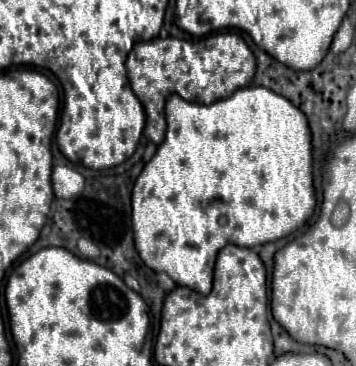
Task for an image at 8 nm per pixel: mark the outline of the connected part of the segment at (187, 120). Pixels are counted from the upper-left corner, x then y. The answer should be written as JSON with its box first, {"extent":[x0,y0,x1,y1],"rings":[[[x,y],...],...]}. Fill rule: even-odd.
{"extent":[131,86,317,294],"rings":[[[247,86],[237,90],[233,96],[217,100],[209,106],[203,104],[193,104],[183,100],[179,94],[169,96],[167,106],[167,134],[163,144],[157,148],[157,154],[145,164],[143,172],[135,180],[133,186],[131,204],[132,204],[132,230],[135,238],[135,248],[141,256],[141,260],[155,272],[167,272],[177,286],[189,286],[191,290],[197,290],[199,294],[209,294],[213,286],[213,266],[215,258],[221,248],[225,248],[229,242],[245,248],[261,246],[279,238],[289,236],[291,232],[299,230],[315,212],[317,200],[315,200],[315,188],[313,188],[313,146],[311,146],[311,128],[307,122],[307,116],[293,106],[287,98],[275,94],[269,88],[263,86]]]}

